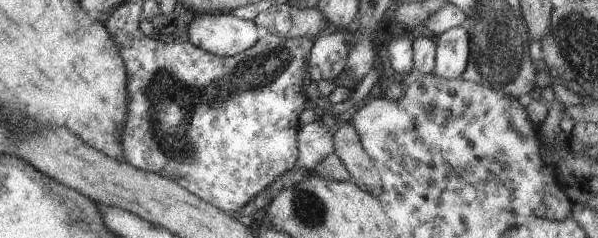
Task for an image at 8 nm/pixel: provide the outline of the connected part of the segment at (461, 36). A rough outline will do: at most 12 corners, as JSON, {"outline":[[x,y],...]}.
{"outline":[[453,27],[437,37],[432,73],[461,78],[469,63],[469,33]]}

